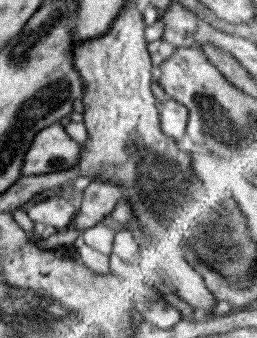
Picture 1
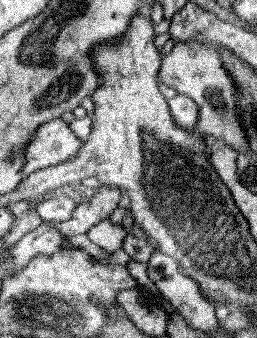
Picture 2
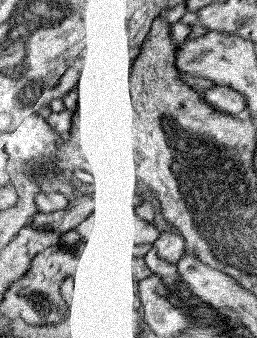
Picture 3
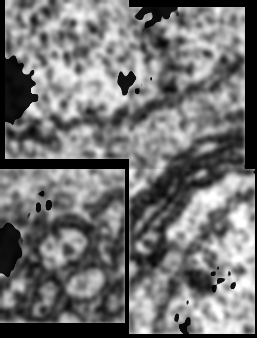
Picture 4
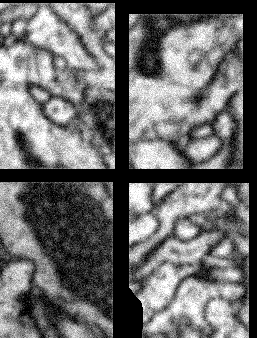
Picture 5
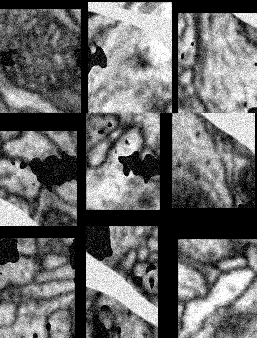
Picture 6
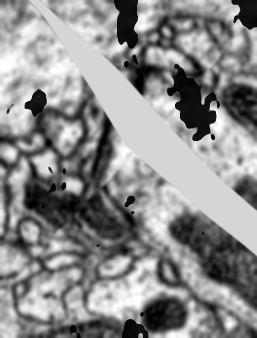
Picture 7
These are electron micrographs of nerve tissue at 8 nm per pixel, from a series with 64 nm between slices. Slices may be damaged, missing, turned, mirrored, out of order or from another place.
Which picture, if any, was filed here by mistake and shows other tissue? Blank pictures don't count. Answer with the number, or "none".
4

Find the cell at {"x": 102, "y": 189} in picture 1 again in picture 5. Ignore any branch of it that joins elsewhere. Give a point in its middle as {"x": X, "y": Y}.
{"x": 180, "y": 251}

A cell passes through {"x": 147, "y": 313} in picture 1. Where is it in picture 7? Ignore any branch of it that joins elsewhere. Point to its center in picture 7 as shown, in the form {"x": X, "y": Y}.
{"x": 162, "y": 317}

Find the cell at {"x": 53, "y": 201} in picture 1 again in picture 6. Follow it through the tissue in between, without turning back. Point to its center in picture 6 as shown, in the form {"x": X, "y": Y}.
{"x": 25, "y": 245}

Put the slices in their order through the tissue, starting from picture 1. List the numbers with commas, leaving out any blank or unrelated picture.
1, 2, 3, 5, 6, 7

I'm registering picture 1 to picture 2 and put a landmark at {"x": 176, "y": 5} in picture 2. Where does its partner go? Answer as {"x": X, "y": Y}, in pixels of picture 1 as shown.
{"x": 168, "y": 11}

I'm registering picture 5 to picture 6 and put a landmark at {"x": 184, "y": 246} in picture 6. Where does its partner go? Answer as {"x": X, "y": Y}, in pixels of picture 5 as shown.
{"x": 143, "y": 122}

